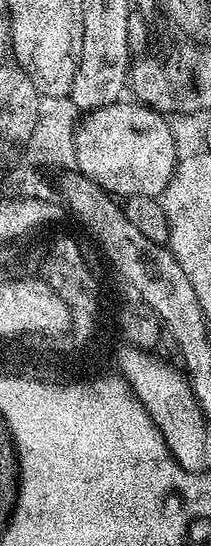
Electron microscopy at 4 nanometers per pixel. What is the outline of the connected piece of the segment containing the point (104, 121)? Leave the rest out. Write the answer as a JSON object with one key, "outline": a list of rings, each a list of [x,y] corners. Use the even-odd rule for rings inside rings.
{"outline":[[[118,100],[110,106],[88,111],[80,119],[73,135],[76,169],[107,193],[122,199],[131,196],[156,198],[165,193],[179,161],[170,119],[149,106],[125,101]]]}

